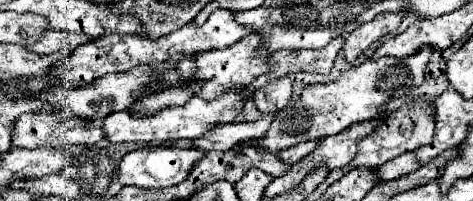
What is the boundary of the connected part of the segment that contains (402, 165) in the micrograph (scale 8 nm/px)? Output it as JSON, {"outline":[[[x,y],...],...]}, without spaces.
{"outline":[[[407,152],[407,154],[401,154],[393,160],[389,160],[389,164],[383,164],[381,168],[375,170],[375,176],[377,176],[377,184],[383,184],[383,182],[389,182],[389,180],[395,180],[399,176],[405,176],[409,172],[413,172],[417,168],[417,160],[413,160],[413,154]]]}

